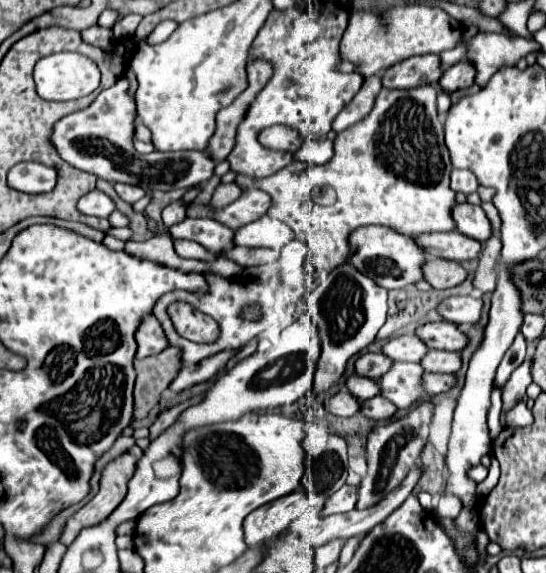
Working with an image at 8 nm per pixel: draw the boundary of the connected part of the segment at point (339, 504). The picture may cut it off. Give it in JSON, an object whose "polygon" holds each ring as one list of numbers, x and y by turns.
{"polygon":[[343,485,337,493,333,493,333,497,329,497,329,501,325,503,325,509,321,511,321,515,347,513,355,507,355,503,357,503,357,487]]}

